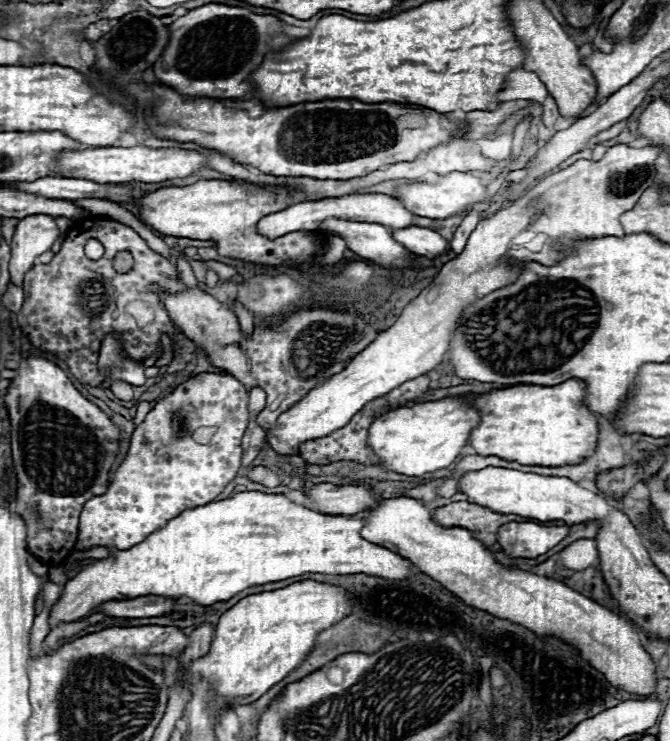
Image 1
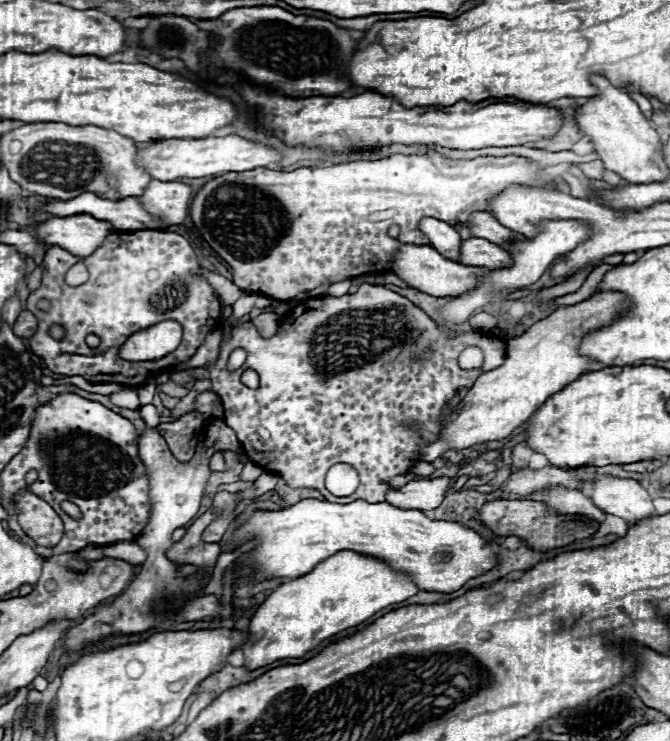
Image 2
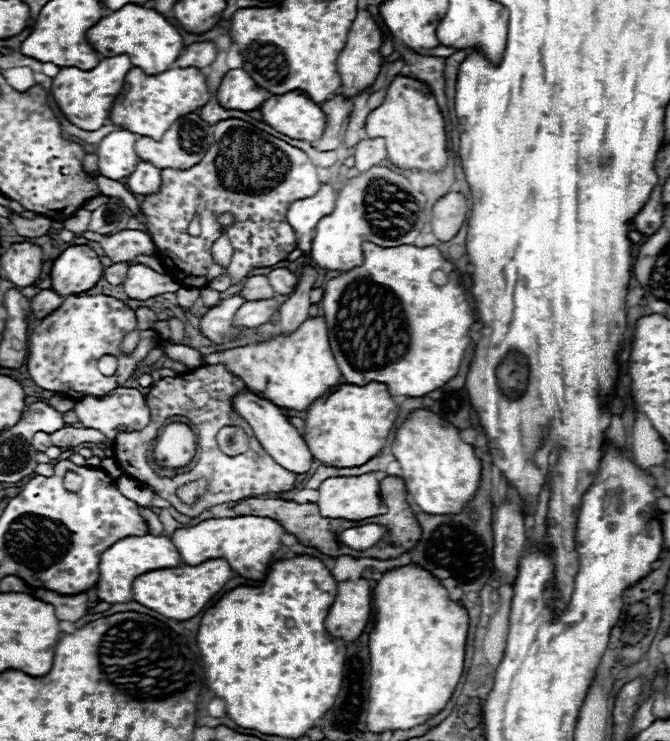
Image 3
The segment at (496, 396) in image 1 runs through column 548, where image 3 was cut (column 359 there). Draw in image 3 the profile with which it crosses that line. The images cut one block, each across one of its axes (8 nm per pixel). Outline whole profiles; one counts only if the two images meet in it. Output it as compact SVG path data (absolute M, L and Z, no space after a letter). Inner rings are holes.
M370 382L364 388L340 384L326 400L322 396L310 404L306 412L304 442L308 444L312 458L320 460L324 466L354 468L372 460L386 444L398 416L398 404L388 394L388 388L380 382Z

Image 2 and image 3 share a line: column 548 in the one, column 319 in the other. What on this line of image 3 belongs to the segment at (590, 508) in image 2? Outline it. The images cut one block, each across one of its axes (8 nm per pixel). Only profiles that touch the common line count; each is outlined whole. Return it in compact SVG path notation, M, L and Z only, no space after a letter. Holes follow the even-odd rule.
M336 476L328 478L318 488L320 496L316 500L320 514L328 518L344 520L364 520L388 512L380 498L380 482L376 476Z

